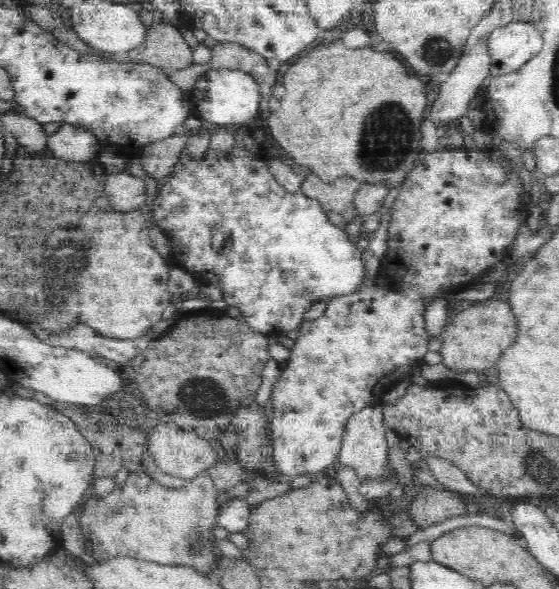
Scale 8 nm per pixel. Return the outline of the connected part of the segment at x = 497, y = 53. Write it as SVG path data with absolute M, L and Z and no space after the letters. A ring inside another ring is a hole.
M513 21L502 28L497 28L488 39L488 53L492 60L490 76L496 77L515 72L525 62L529 62L531 58L537 56L543 45L540 28L531 22Z

